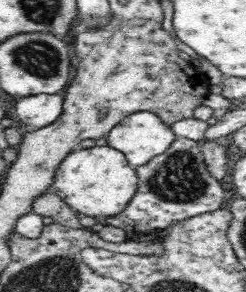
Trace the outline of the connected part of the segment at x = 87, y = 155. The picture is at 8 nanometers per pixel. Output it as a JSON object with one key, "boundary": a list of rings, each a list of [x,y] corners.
{"boundary":[[[95,145],[69,152],[56,170],[54,186],[57,195],[77,213],[100,216],[119,215],[134,194],[139,183],[136,170],[130,167],[125,154],[108,145]]]}

